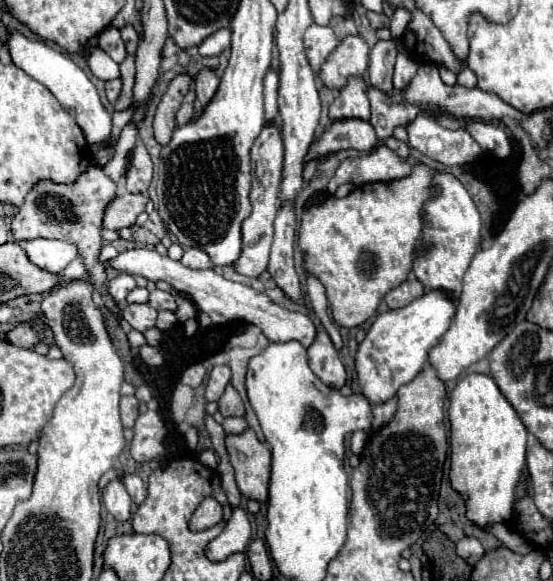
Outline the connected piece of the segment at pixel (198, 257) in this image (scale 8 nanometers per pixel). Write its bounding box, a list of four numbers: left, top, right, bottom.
[181,248,213,270]

